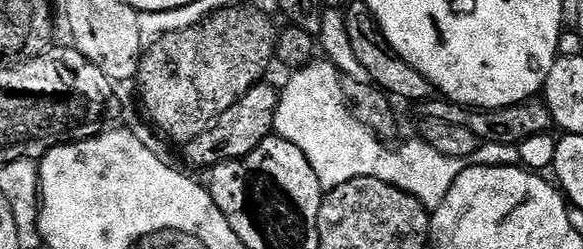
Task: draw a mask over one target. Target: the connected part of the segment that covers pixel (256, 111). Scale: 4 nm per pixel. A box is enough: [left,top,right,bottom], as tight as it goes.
[184,84,279,171]

